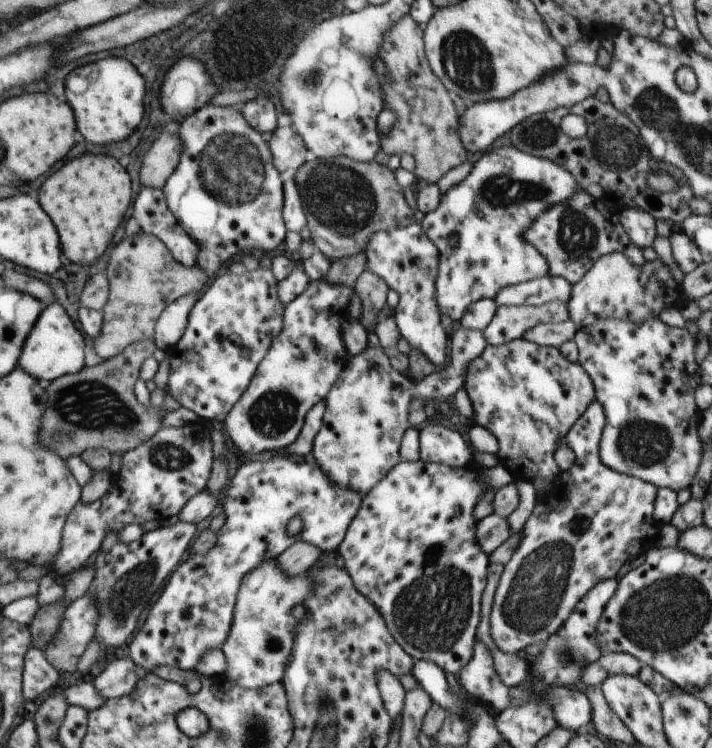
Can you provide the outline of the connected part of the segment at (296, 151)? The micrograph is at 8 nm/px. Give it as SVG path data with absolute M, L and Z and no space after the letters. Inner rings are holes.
M279 126L266 137L276 170L295 170L305 162L303 140L290 126Z

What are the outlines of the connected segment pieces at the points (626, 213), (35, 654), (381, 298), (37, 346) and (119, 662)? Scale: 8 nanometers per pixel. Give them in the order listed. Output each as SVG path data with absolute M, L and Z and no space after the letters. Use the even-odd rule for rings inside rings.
M639 208L619 211L620 226L637 249L652 247L656 236L655 220Z
M32 647L24 662L24 687L27 701L43 696L45 692L54 691L59 683L59 672L52 662L47 660L44 650Z
M365 269L354 281L353 289L361 301L362 312L358 322L367 332L373 332L376 315L386 305L389 288L383 279Z
M55 300L41 314L33 333L28 334L19 368L23 368L27 374L32 374L37 380L47 380L51 383L65 375L80 373L86 367L85 360L87 360L85 338L73 324L68 310L65 310L65 307Z
M119 658L106 664L94 680L97 692L105 700L131 695L138 682L135 676L135 664L130 658Z

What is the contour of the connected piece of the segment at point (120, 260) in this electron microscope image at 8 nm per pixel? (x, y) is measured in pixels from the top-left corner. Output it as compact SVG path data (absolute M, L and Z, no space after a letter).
M151 234L123 238L115 244L103 272L108 280L108 297L103 308L104 328L93 339L94 350L103 361L116 357L134 342L153 340L155 324L163 307L181 296L203 292L210 281L208 274L196 264L181 266L164 242Z

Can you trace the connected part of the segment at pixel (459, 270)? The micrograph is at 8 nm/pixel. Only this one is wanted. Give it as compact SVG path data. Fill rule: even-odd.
M509 146L497 148L494 152L493 150L489 150L489 152L485 151L485 154L483 154L477 162L472 164L469 174L467 174L467 176L456 186L449 188L445 193L441 194L438 206L432 212L425 213L423 218L421 218L421 224L419 226L427 231L429 240L435 244L435 248L439 252L438 272L435 280L439 310L441 310L445 316L448 316L451 321L457 322L461 319L463 312L470 303L480 299L493 299L502 289L506 289L510 285L517 285L524 281L539 279L548 275L547 260L544 259L544 256L541 255L531 243L526 242L522 235L525 233L525 230L531 226L533 220L539 216L539 214L547 211L551 207L551 204L559 204L559 202L568 201L575 195L575 192L579 192L579 190L582 190L581 186L573 180L573 176L571 176L564 167L561 167L557 163L550 162L548 159L533 157L532 155L519 151L517 148L509 148ZM451 236L457 238L455 245L450 245L448 242Z

